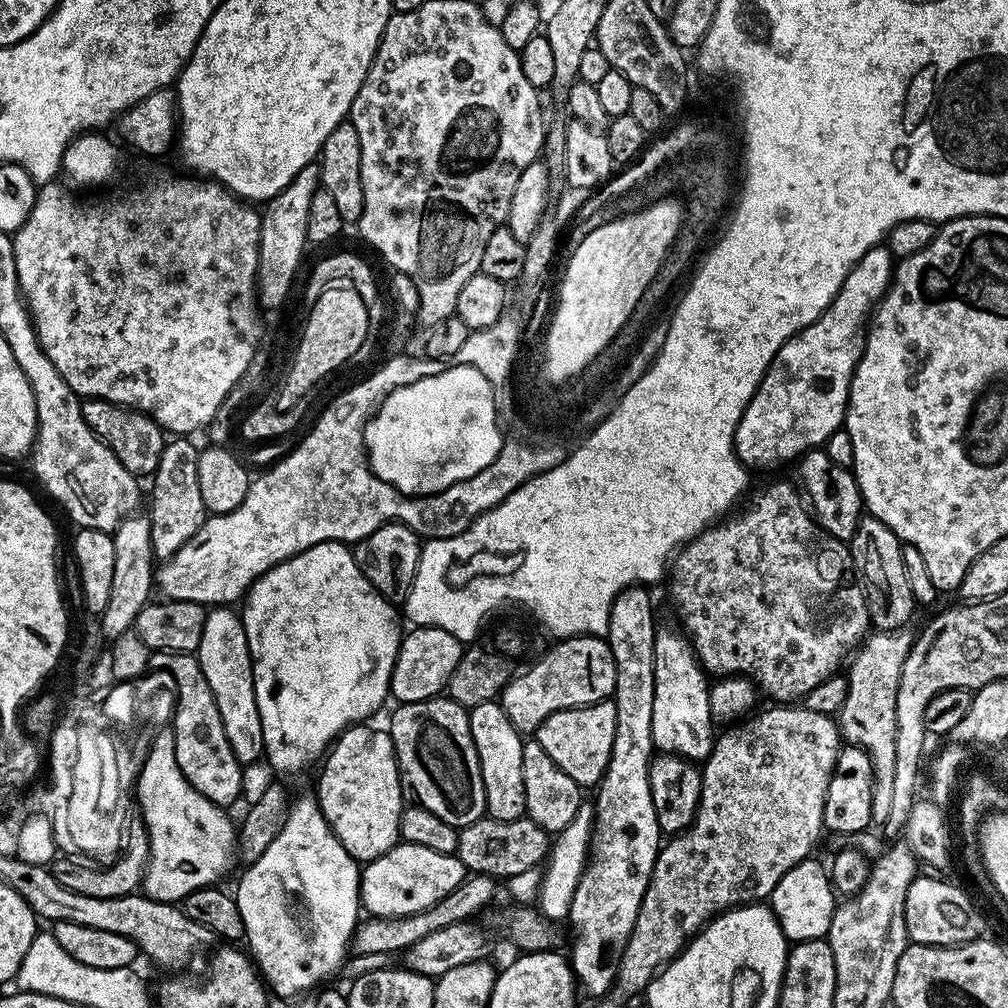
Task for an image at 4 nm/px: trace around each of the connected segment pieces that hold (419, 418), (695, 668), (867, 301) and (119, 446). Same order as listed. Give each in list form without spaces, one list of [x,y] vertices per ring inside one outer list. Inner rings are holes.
[[[473,365],[454,366],[453,369],[442,370],[440,374],[434,374],[433,377],[422,378],[420,381],[414,382],[413,385],[402,386],[401,389],[394,390],[386,398],[384,412],[380,412],[380,416],[376,416],[376,420],[372,420],[372,428],[368,428],[365,436],[368,437],[368,445],[365,446],[366,452],[376,452],[376,468],[420,468],[420,497],[430,497],[436,492],[457,487],[464,480],[474,479],[478,473],[494,462],[506,439],[502,427],[496,421],[491,384],[485,375],[480,374]]]
[[[657,627],[654,638],[652,746],[660,754],[703,762],[708,759],[714,743],[714,731],[712,732],[714,721],[708,697],[710,680],[697,661],[691,640],[684,635],[683,631],[673,628]]]
[[[877,246],[862,254],[862,258],[846,274],[838,294],[828,309],[810,326],[798,330],[780,346],[770,362],[758,390],[750,398],[736,427],[734,446],[737,458],[749,469],[776,468],[787,460],[795,461],[806,452],[828,443],[830,434],[841,431],[844,415],[848,412],[848,391],[854,370],[864,352],[864,337],[870,317],[892,283],[894,257],[887,247]]]
[[[85,399],[81,403],[82,418],[86,418],[86,426],[100,439],[102,446],[130,470],[137,478],[151,477],[158,462],[162,458],[162,450],[166,443],[165,429],[148,417],[147,412],[137,412],[135,407],[123,404],[112,404],[109,400]]]

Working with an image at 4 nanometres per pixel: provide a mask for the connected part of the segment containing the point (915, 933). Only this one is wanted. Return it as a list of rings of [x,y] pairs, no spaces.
[[[918,876],[909,886],[905,904],[905,921],[913,943],[953,947],[979,939],[985,932],[984,920],[971,900],[956,886],[934,878]]]

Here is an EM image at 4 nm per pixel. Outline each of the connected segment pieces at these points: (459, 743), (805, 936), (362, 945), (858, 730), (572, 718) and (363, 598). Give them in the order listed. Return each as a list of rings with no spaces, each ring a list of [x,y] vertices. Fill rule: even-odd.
[[[441,694],[431,700],[396,706],[390,727],[401,785],[416,795],[415,803],[419,807],[438,814],[442,822],[450,822],[457,830],[470,826],[486,812],[482,770],[470,734],[468,714],[469,709]]]
[[[814,858],[796,864],[778,882],[768,902],[789,941],[816,940],[827,937],[836,907],[836,894],[827,869]]]
[[[468,874],[465,875],[461,884],[454,886],[454,890],[446,894],[446,898],[434,902],[434,906],[421,908],[409,916],[395,918],[372,916],[361,919],[356,925],[356,931],[352,933],[351,951],[357,952],[360,956],[384,956],[387,952],[403,954],[428,934],[446,930],[448,926],[476,918],[474,916],[478,915],[495,898],[496,884],[498,884],[497,877]]]
[[[908,630],[873,631],[856,649],[847,665],[848,693],[840,708],[838,727],[849,745],[861,748],[872,758],[872,824],[876,826],[881,826],[888,820],[893,804],[895,698],[898,682],[902,678],[902,666],[912,649],[913,639],[913,633],[908,633]]]
[[[609,698],[587,704],[584,708],[558,710],[550,714],[536,727],[534,738],[581,789],[592,790],[599,785],[610,762],[610,750],[614,746],[614,722],[618,722],[616,701]]]
[[[327,540],[321,544],[310,546],[305,552],[299,552],[297,556],[292,556],[263,572],[248,589],[243,604],[242,619],[252,655],[252,673],[256,679],[254,694],[258,698],[258,714],[262,714],[264,756],[273,773],[300,772],[303,768],[310,767],[316,759],[319,761],[344,729],[367,721],[369,719],[367,716],[374,715],[379,710],[380,703],[384,699],[386,701],[389,699],[392,671],[396,665],[396,650],[402,639],[402,632],[396,629],[396,612],[392,609],[395,608],[393,601],[378,594],[378,590],[374,590],[374,586],[370,586],[370,582],[362,574],[360,567],[356,565],[356,560],[352,556],[352,548],[347,543],[339,540]]]

